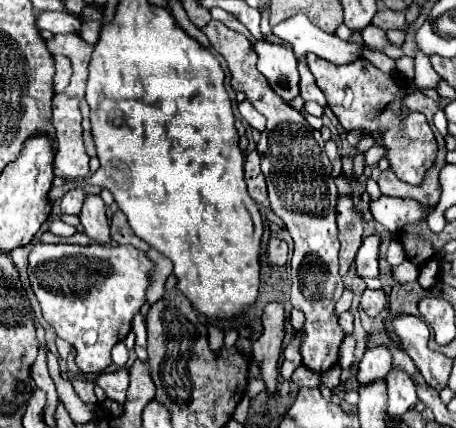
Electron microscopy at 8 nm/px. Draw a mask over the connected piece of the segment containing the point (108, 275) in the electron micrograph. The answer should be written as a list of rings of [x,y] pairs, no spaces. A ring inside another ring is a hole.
[[[36,243],[28,255],[28,275],[34,295],[40,301],[44,319],[54,327],[56,335],[76,349],[76,365],[82,373],[102,373],[110,367],[112,347],[122,341],[130,329],[134,315],[146,303],[146,289],[152,285],[154,261],[132,245],[44,245]]]

